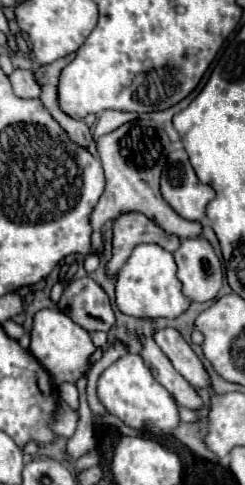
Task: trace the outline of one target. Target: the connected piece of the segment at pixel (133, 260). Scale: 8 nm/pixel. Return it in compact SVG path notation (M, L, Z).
M154 243L138 245L118 271L116 303L122 313L140 319L156 319L156 317L174 319L182 315L188 309L190 299L182 295L182 283L176 279L176 263L172 253Z

